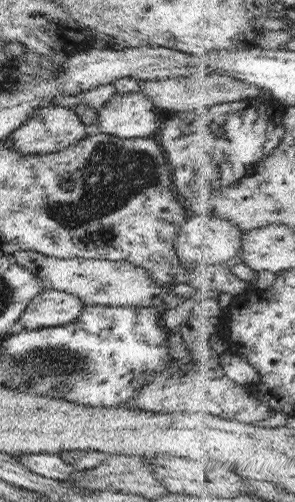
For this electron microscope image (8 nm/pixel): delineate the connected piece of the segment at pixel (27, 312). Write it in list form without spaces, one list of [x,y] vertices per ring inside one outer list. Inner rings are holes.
[[[44,289],[24,308],[18,321],[24,329],[40,329],[66,325],[78,319],[84,303],[66,291]]]

